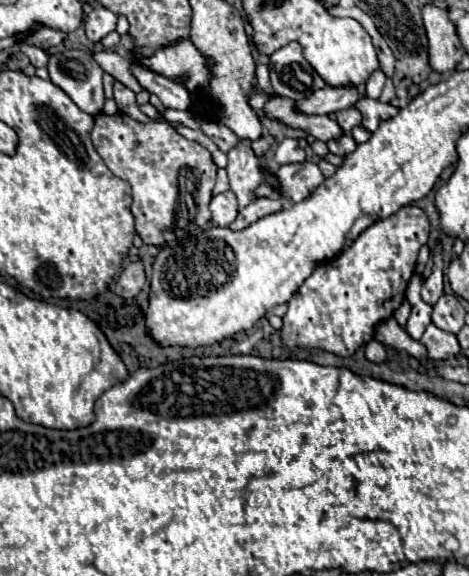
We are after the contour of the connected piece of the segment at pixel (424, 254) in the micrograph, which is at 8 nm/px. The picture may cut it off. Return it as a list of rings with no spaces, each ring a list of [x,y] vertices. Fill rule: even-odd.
[[[424,245],[419,250],[419,255],[417,258],[417,263],[415,267],[415,274],[422,275],[423,271],[425,270],[426,264],[430,260],[431,257],[431,249],[428,245]]]

